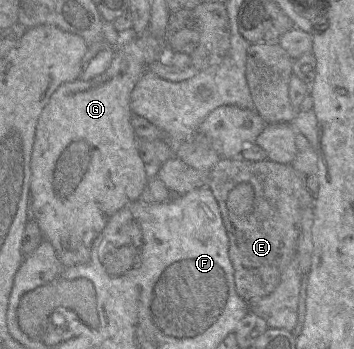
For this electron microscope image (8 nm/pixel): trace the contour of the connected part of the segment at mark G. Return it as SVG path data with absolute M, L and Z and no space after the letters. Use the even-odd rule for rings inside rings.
M148 32L136 36L124 46L116 47L111 65L101 75L89 81L76 79L72 82L60 85L51 95L39 116L30 164L30 194L32 196L33 219L37 222L43 234L43 239L51 243L57 258L66 267L86 264L90 260L90 251L93 241L105 228L109 218L127 204L138 200L147 185L151 169L144 164L137 150L138 139L134 134L132 125L134 114L130 109L130 99L135 85L140 80L142 74L147 70L147 67L159 59L166 59L164 57L164 40L161 41Z

